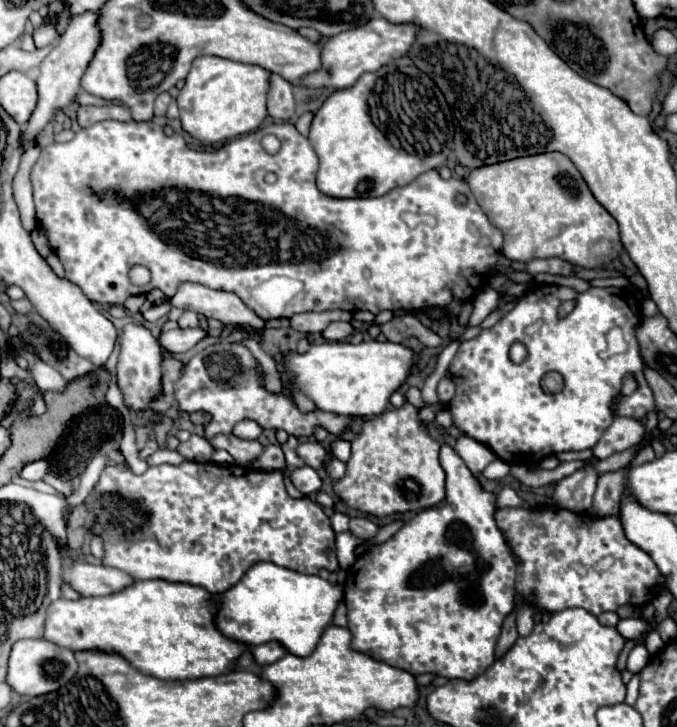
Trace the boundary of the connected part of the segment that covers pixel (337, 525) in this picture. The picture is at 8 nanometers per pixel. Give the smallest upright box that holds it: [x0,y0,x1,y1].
[330,511,349,533]

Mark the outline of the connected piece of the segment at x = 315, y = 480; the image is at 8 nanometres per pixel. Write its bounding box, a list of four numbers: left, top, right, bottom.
[292,465,322,495]

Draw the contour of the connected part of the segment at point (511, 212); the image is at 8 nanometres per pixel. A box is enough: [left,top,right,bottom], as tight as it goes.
[468,151,622,267]

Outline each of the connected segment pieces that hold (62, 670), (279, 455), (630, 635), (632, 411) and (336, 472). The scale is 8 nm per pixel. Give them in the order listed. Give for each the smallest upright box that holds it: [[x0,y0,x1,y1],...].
[[6,639,78,697],[252,445,284,471],[616,619,646,639],[448,285,656,467],[325,458,346,480]]

